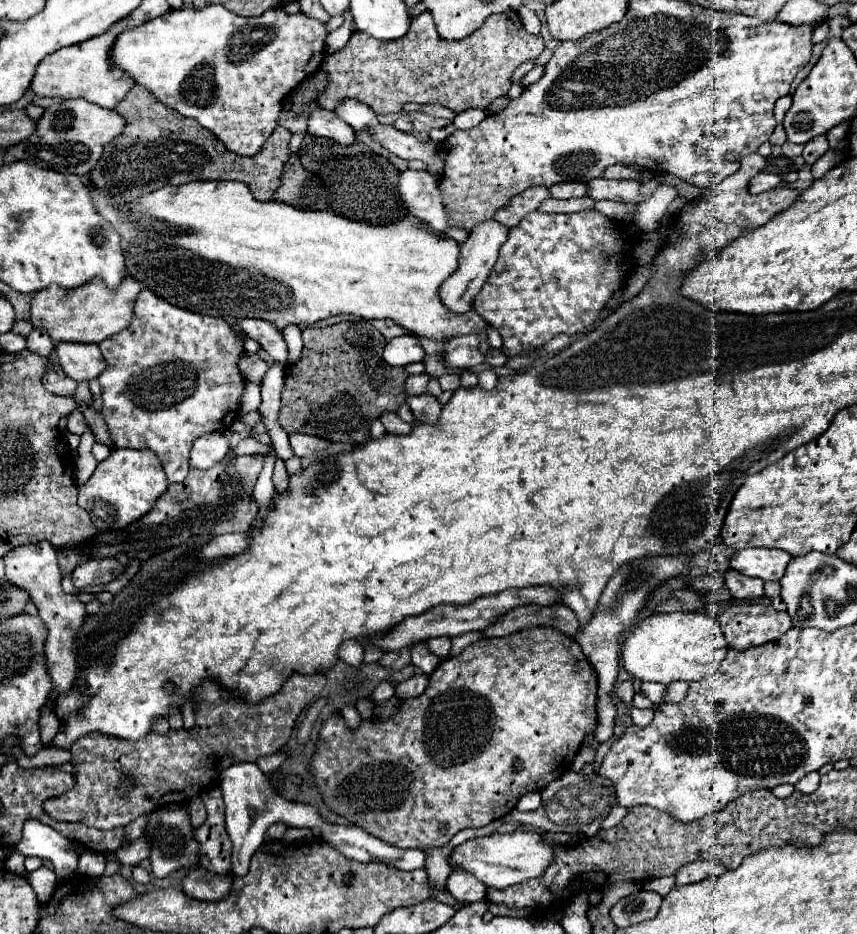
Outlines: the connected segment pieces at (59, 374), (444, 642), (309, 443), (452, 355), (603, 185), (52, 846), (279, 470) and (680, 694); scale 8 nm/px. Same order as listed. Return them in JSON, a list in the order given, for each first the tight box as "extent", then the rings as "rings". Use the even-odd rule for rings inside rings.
[{"extent":[44,362,78,396],"rings":[[[50,362],[48,372],[44,374],[44,386],[48,386],[52,392],[72,396],[76,392],[78,384],[72,378],[68,378],[60,368],[54,368],[54,362]]]},{"extent":[430,638,450,658],"rings":[[[432,638],[430,640],[430,652],[438,658],[446,658],[450,654],[450,638]]]},{"extent":[290,434,332,456],"rings":[[[292,434],[290,436],[290,444],[296,456],[316,456],[318,452],[328,450],[328,446],[332,442],[324,440],[324,438],[316,438],[316,436],[308,436],[308,434]]]},{"extent":[444,336,484,368],"rings":[[[462,336],[458,340],[448,340],[444,348],[444,364],[448,368],[472,368],[484,362],[478,350],[478,336]]]},{"extent":[588,178,640,202],"rings":[[[594,178],[588,182],[588,196],[592,200],[614,200],[614,202],[636,202],[640,184],[636,180],[606,180]]]},{"extent":[14,818,78,878],"rings":[[[34,818],[24,822],[22,838],[14,846],[14,852],[48,858],[54,864],[58,878],[74,876],[78,872],[78,856],[74,852],[74,844],[60,836],[60,832],[56,832],[52,826],[46,826]]]},{"extent":[272,458,289,494],"rings":[[[276,458],[272,481],[277,492],[282,494],[288,492],[289,474],[286,472],[286,468],[284,468],[284,460],[282,458]]]},{"extent":[664,680,688,702],"rings":[[[676,680],[672,684],[668,684],[668,698],[664,702],[678,702],[686,696],[686,690],[688,690],[688,684],[684,684],[682,680]]]}]

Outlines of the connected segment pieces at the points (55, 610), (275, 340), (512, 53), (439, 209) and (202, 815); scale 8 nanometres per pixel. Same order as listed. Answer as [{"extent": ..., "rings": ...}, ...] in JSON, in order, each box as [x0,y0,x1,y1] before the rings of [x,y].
[{"extent":[4,542,86,748],"rings":[[[36,542],[36,544],[24,544],[24,546],[16,546],[12,548],[6,556],[4,556],[4,564],[6,564],[6,580],[28,590],[28,594],[32,596],[32,602],[36,604],[40,618],[44,620],[44,624],[48,626],[48,638],[46,638],[46,666],[48,666],[48,674],[50,680],[54,684],[52,694],[42,708],[40,708],[40,718],[38,718],[38,726],[40,726],[40,734],[42,734],[42,746],[54,748],[52,740],[54,736],[60,732],[60,718],[56,714],[56,696],[62,696],[68,692],[68,688],[72,688],[74,678],[76,678],[76,660],[74,660],[74,638],[78,634],[78,628],[84,622],[86,616],[86,608],[84,604],[74,596],[74,594],[66,594],[60,586],[62,576],[60,576],[60,568],[58,568],[58,560],[56,560],[56,552],[54,546],[44,542]]]},{"extent":[238,320,288,364],"rings":[[[238,320],[240,324],[240,330],[258,340],[262,344],[262,348],[280,364],[286,362],[288,358],[288,346],[286,346],[286,340],[284,340],[284,334],[282,330],[276,328],[276,324],[268,322],[268,320]]]},{"extent":[316,12,544,114],"rings":[[[422,12],[422,14],[418,14],[418,18],[414,16],[410,20],[408,36],[402,36],[392,42],[380,42],[368,34],[354,32],[350,36],[348,44],[340,52],[326,56],[324,62],[320,64],[320,70],[328,74],[328,86],[324,92],[320,92],[316,104],[320,108],[334,110],[336,104],[348,96],[348,98],[356,98],[356,100],[368,104],[378,114],[400,112],[402,104],[406,104],[406,102],[440,104],[454,112],[464,112],[468,108],[484,110],[498,96],[504,96],[510,90],[514,70],[528,60],[536,60],[542,54],[542,50],[544,50],[542,36],[528,34],[524,30],[524,26],[520,24],[518,14],[514,14],[514,12],[500,12],[500,14],[488,16],[486,22],[474,34],[470,34],[462,40],[440,38],[430,12]]]},{"extent":[398,170,468,242],"rings":[[[404,170],[400,174],[398,192],[412,216],[428,222],[432,230],[448,232],[454,240],[464,242],[468,238],[468,232],[448,228],[448,218],[446,218],[444,204],[440,200],[440,190],[436,188],[436,184],[438,180],[430,172]]]},{"extent":[187,797,206,828],"rings":[[[201,797],[193,798],[187,803],[187,808],[190,808],[190,820],[192,820],[192,826],[194,828],[198,828],[198,826],[202,826],[204,824],[204,820],[206,820],[206,808],[202,802]]]}]

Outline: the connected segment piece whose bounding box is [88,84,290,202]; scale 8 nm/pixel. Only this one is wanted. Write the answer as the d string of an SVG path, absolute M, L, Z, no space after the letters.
M138 84L114 110L124 116L126 128L112 144L108 144L108 148L104 148L96 168L88 174L90 180L108 194L132 202L166 184L188 184L194 180L238 180L250 186L256 200L274 198L274 192L280 186L282 168L290 156L290 132L286 128L278 126L258 154L240 156L230 152L208 128L200 126L192 118L172 112Z

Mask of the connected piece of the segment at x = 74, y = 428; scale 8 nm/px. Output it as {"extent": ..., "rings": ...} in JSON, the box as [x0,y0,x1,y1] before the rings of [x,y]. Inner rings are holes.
{"extent":[66,408,86,434],"rings":[[[76,408],[72,410],[68,416],[66,416],[66,430],[72,432],[72,434],[82,434],[86,430],[86,420],[84,420],[84,414]]]}

